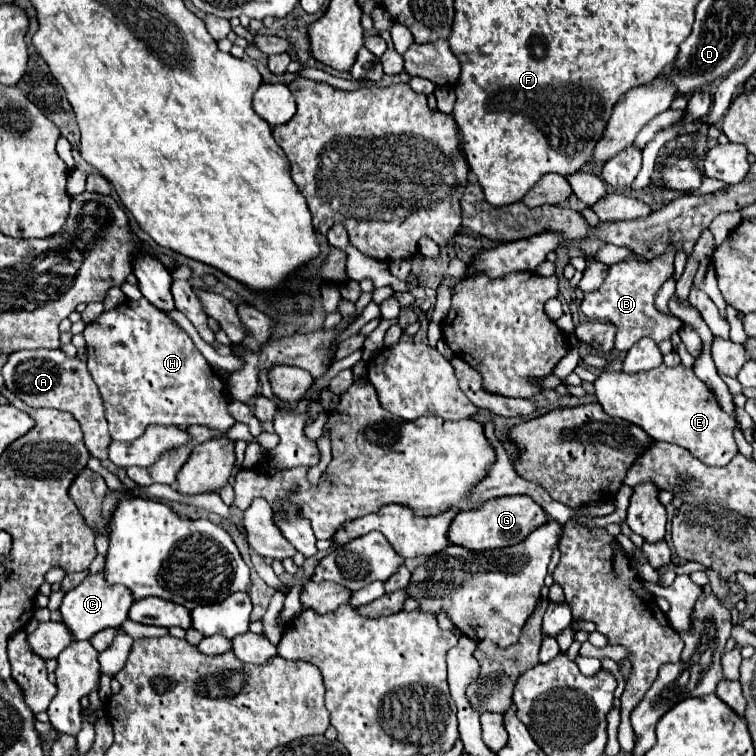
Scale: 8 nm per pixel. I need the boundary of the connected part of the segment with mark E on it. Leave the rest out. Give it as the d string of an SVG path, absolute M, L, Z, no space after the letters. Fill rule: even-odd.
M662 364L636 376L604 370L594 382L594 394L610 416L644 428L656 440L690 450L692 456L708 466L724 466L738 454L732 436L734 420L718 406L712 390L682 364L676 368Z

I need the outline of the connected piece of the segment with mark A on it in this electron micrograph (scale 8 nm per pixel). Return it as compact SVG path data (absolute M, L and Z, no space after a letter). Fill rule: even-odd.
M60 348L56 350L20 350L8 356L6 364L2 366L2 376L6 388L16 394L24 404L34 408L56 408L70 412L82 426L84 444L92 456L98 460L108 458L108 444L112 442L108 434L104 402L98 392L96 382L92 380L86 364L78 358L68 358Z

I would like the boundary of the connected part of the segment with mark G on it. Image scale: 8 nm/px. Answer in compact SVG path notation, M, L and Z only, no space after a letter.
M500 496L484 502L484 508L460 512L448 530L452 544L464 546L468 550L492 550L522 542L530 532L548 522L546 512L530 496Z

